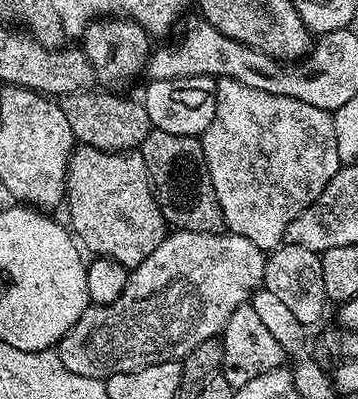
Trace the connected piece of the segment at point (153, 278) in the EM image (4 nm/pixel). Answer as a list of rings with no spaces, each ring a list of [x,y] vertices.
[[[174,229],[166,233],[163,244],[159,244],[159,248],[155,248],[155,252],[151,252],[143,264],[130,269],[127,288],[123,288],[123,296],[119,296],[119,300],[106,306],[91,304],[83,316],[75,320],[73,327],[55,347],[59,360],[63,360],[63,366],[75,372],[75,376],[88,378],[98,377],[99,372],[108,376],[135,372],[151,364],[180,360],[199,348],[203,340],[218,337],[227,320],[231,320],[231,312],[252,299],[253,293],[265,281],[266,257],[266,251],[238,234],[204,234]]]

